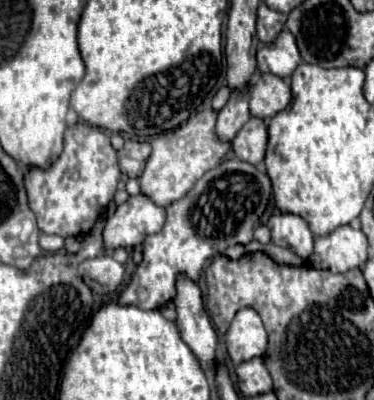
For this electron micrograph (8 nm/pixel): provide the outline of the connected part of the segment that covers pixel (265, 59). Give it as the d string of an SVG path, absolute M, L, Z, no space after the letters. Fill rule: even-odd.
M283 30L273 44L265 44L257 50L259 72L273 72L281 78L293 74L293 70L301 64L301 56L297 50L297 42L289 30Z

